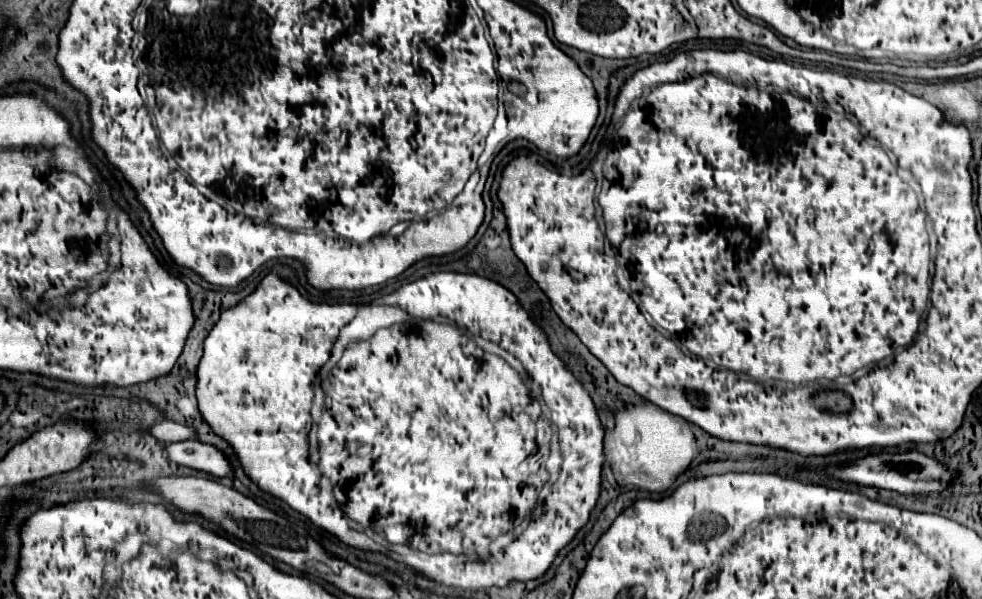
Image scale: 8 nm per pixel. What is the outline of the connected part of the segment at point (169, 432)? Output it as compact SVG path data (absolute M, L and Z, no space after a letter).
M159 420L153 426L147 428L147 432L151 436L155 436L155 440L163 440L163 442L179 442L185 438L195 438L195 432L187 426L181 426L177 422L171 420Z

